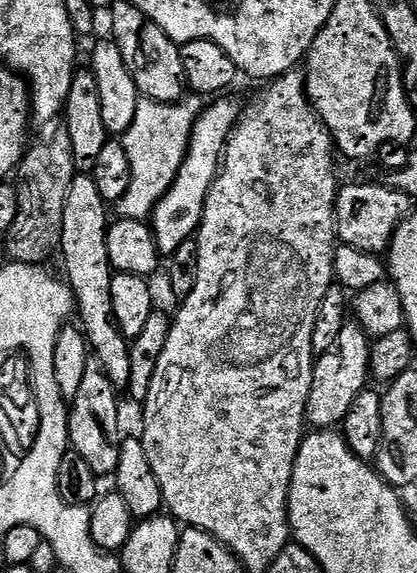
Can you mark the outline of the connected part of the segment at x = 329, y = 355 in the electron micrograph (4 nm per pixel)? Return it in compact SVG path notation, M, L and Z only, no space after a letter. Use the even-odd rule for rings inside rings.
M346 324L335 339L335 344L327 352L316 355L313 364L311 392L307 396L305 417L310 427L318 430L331 430L344 423L355 396L367 388L365 381L370 381L369 351L371 339L360 326Z

